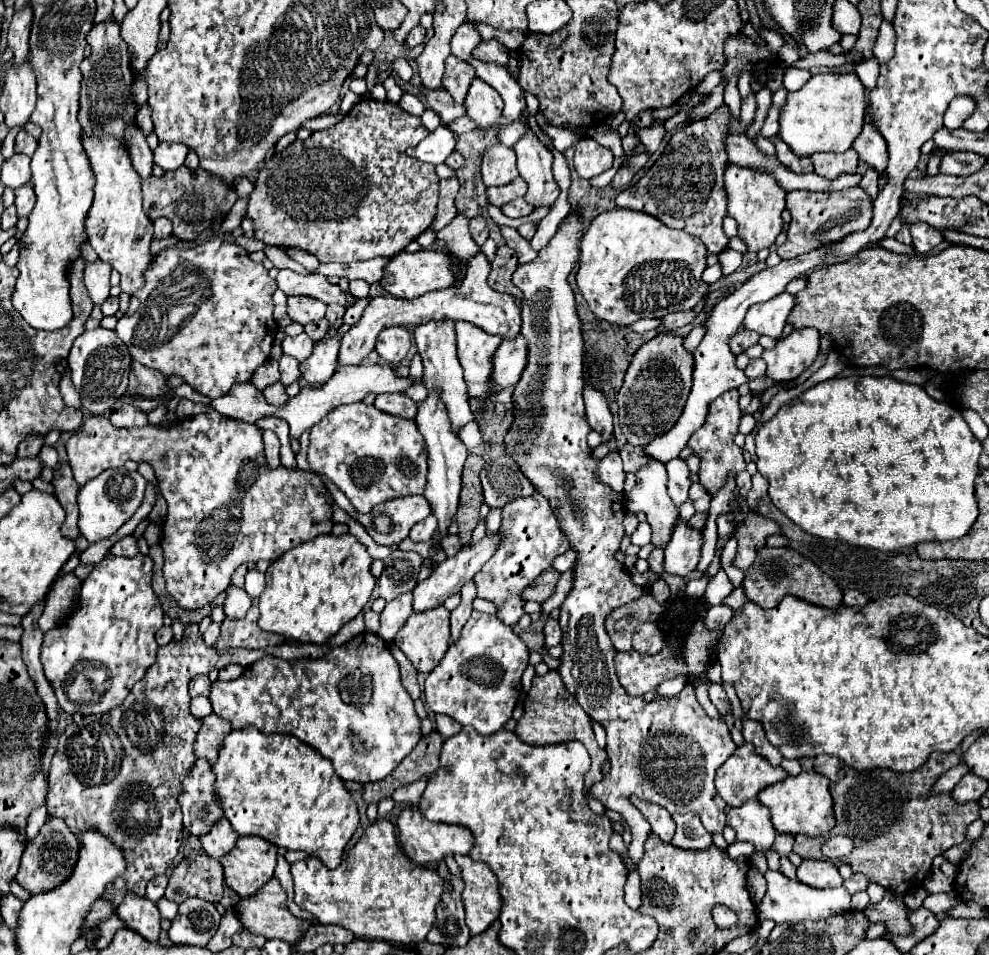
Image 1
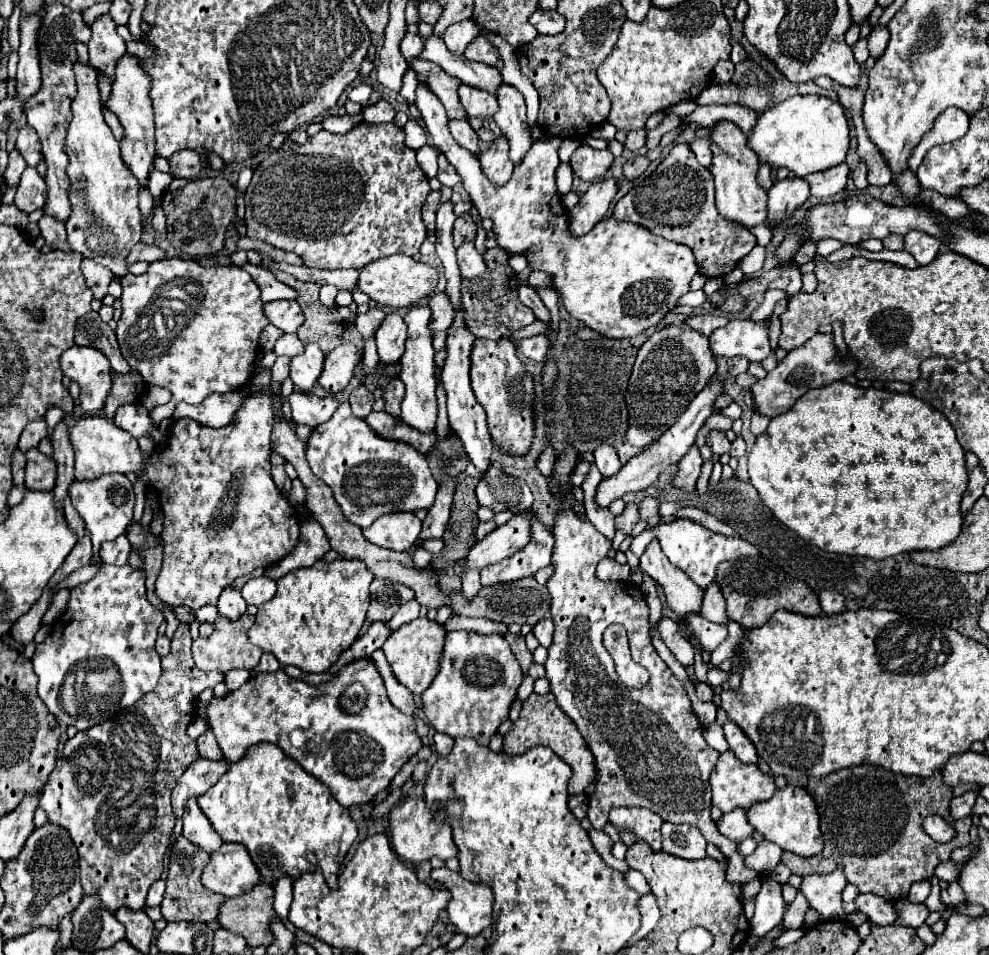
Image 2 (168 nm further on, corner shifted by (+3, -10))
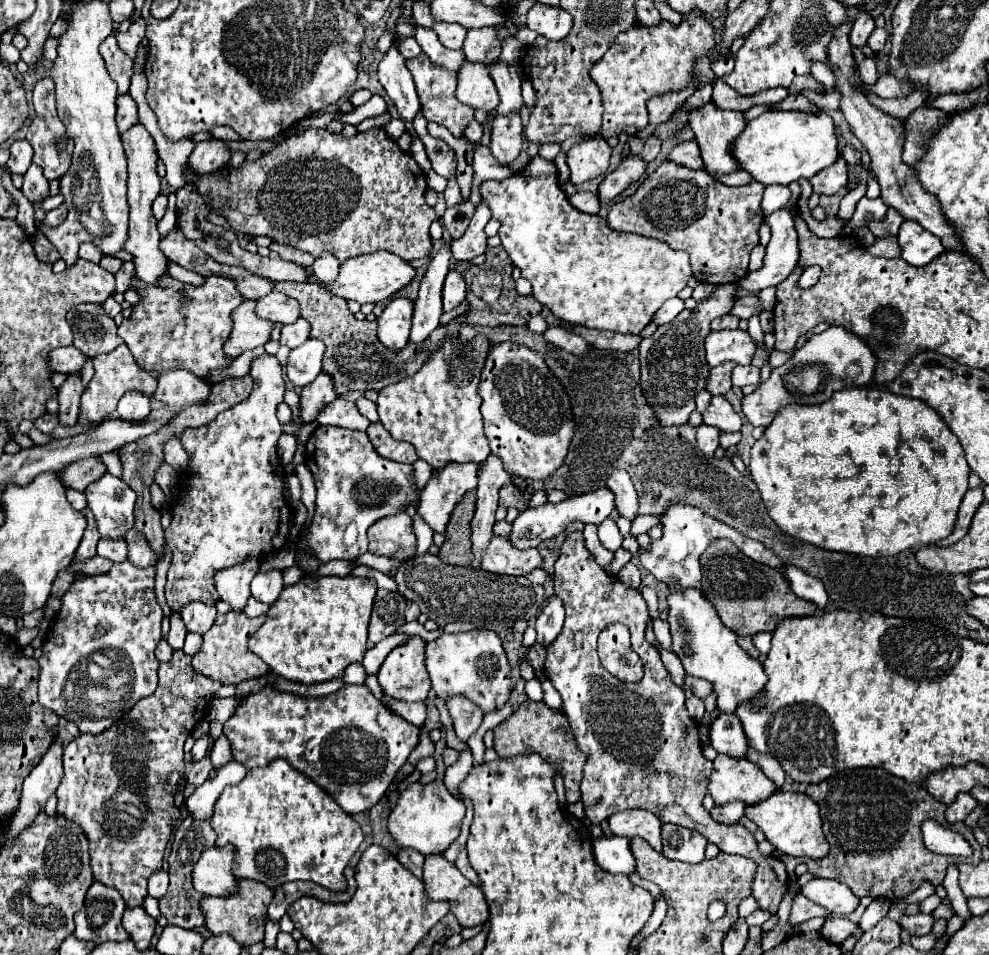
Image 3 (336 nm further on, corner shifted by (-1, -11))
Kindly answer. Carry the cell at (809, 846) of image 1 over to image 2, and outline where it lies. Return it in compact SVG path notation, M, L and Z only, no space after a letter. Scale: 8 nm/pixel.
M860 765L834 771L824 779L810 777L806 791L816 801L826 845L820 855L810 859L782 853L782 863L802 877L832 873L842 865L848 883L856 885L860 893L874 893L886 901L898 901L908 895L912 883L930 879L936 865L950 859L952 849L970 845L970 817L954 821L958 835L950 843L936 843L922 829L922 821L928 815L940 815L952 823L948 811L952 789L944 787L940 771L928 779L916 779L876 765Z

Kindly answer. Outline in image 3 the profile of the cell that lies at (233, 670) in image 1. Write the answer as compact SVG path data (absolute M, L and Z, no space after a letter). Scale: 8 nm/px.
M232 696L232 698L216 698L216 700L212 700L212 704L208 704L206 720L224 724L234 714L236 706L238 706L238 698L236 696Z

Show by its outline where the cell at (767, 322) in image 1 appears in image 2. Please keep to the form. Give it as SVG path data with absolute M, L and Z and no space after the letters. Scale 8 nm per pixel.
M732 319L726 327L720 327L718 331L714 331L710 335L710 351L716 357L746 357L748 361L762 361L768 353L770 353L770 343L768 343L768 329L766 329L768 321L762 323L752 323L746 319Z

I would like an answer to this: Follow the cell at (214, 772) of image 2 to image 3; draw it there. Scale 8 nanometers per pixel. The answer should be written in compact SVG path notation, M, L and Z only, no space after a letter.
M220 736L220 740L216 740L212 752L210 752L210 760L214 768L222 768L224 764L228 764L232 760L232 752L230 752L230 742L226 740L226 736Z

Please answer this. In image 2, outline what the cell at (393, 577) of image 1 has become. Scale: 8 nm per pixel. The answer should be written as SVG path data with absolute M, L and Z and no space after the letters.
M374 579L370 585L370 623L388 623L400 605L414 599L412 591L402 583L384 583L384 579Z

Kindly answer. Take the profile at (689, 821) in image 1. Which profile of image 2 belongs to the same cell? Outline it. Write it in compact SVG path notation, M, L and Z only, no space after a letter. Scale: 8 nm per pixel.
M662 825L662 851L682 859L704 859L706 839L694 825Z

